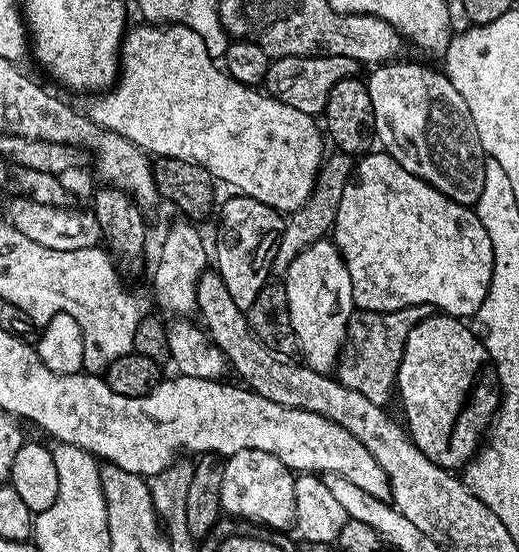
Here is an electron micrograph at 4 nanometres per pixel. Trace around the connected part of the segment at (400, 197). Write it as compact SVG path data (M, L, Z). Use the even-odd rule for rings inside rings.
M381 149L371 150L363 154L361 158L353 164L353 171L344 185L344 193L341 194L339 209L336 210L334 226L332 228L332 242L342 255L343 262L348 269L348 277L352 281L352 297L354 305L360 311L395 311L405 307L419 307L425 303L435 312L443 315L455 317L477 316L480 305L486 299L486 294L490 288L490 282L494 276L494 250L492 241L488 237L488 229L480 225L480 217L474 207L465 207L440 193L432 185L428 185L420 177L408 173L404 165L400 165L385 151Z

